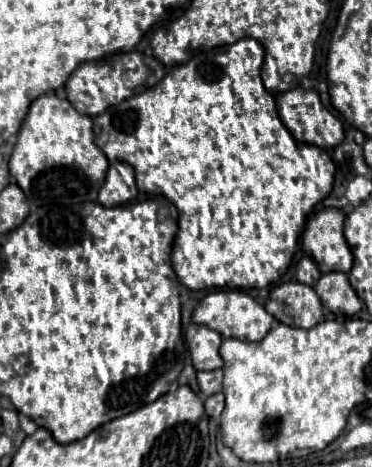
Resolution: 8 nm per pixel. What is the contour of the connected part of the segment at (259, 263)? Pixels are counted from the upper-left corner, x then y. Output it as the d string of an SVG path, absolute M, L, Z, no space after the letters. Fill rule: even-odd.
M243 38L243 40L239 40L239 42L231 44L231 46L221 46L221 48L215 48L215 50L199 52L187 64L171 68L167 72L167 76L157 86L153 86L153 88L149 88L149 90L145 90L141 94L131 96L125 102L117 104L117 106L111 106L103 114L93 118L95 144L105 152L109 162L113 164L115 158L117 158L119 162L131 164L135 168L135 180L137 180L139 192L165 196L179 210L179 232L177 232L177 238L175 238L171 264L173 264L173 270L175 270L179 282L185 284L189 290L209 290L209 288L247 290L247 288L265 288L265 286L277 282L287 272L287 268L289 268L289 264L291 264L291 260L295 256L299 236L301 236L301 232L305 228L305 222L307 222L307 214L333 188L335 166L333 166L333 160L329 158L329 154L319 146L309 146L309 144L303 144L303 142L297 144L293 140L291 132L279 120L275 96L269 94L265 90L263 82L261 82L263 58L265 58L265 50L255 38Z

